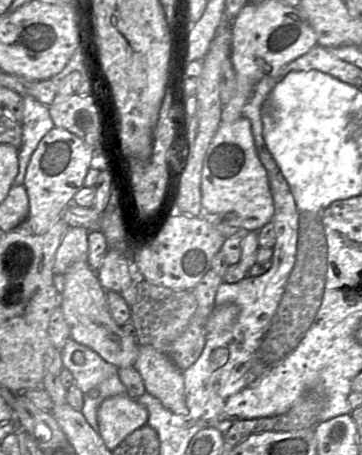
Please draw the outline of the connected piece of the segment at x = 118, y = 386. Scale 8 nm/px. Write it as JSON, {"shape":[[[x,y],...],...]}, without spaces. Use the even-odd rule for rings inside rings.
{"shape":[[[69,337],[60,353],[63,367],[68,369],[72,373],[74,384],[84,394],[84,404],[81,409],[81,413],[84,415],[85,419],[91,425],[91,427],[94,430],[99,431],[97,411],[100,404],[109,397],[127,393],[126,387],[120,380],[118,368],[113,364],[106,362],[97,352],[95,352],[91,348],[76,342],[72,337]],[[75,352],[83,353],[83,364],[77,364],[74,362],[73,354]]]}

